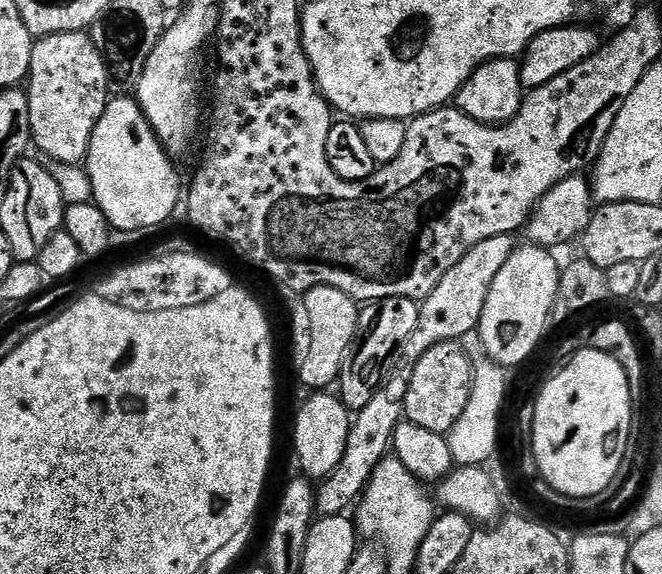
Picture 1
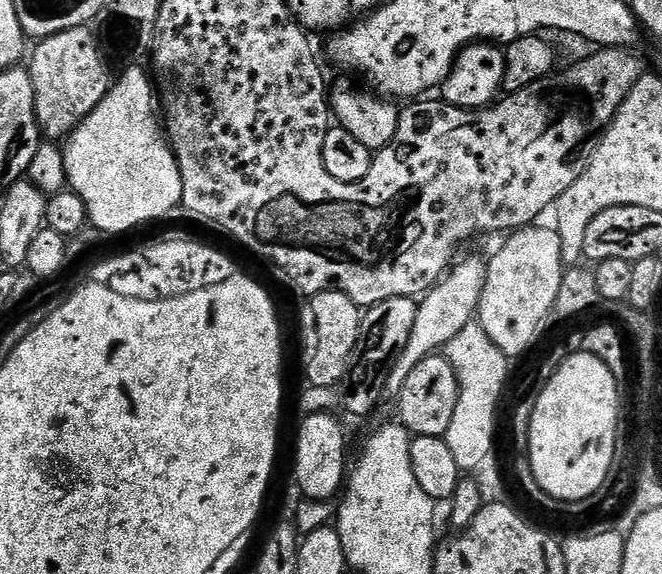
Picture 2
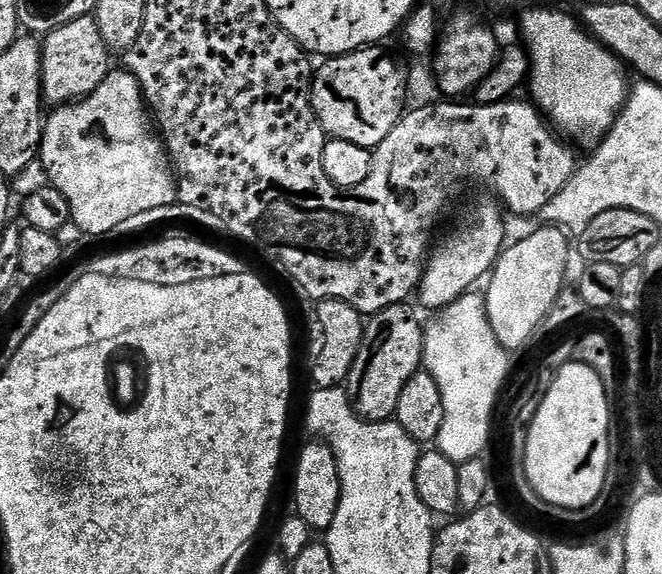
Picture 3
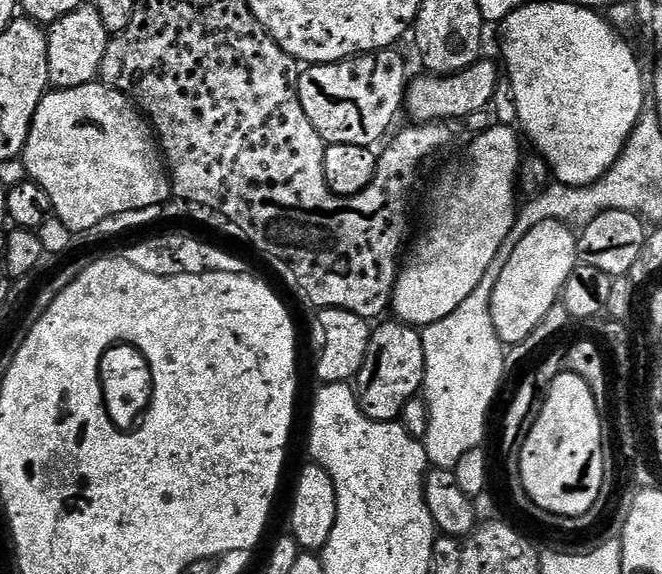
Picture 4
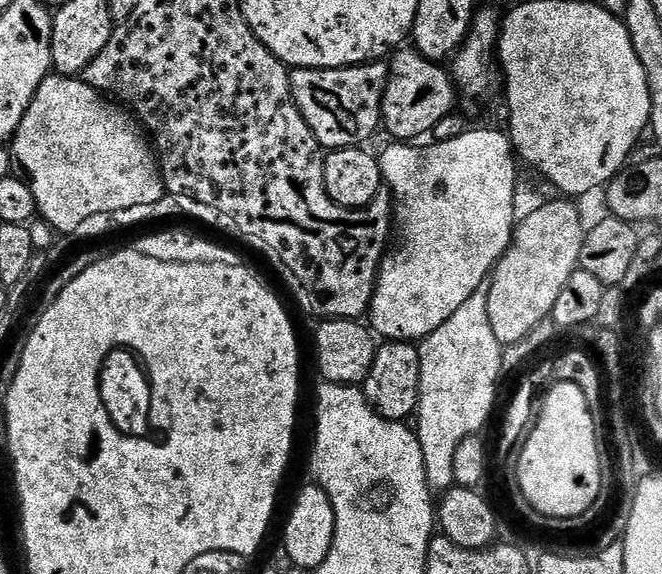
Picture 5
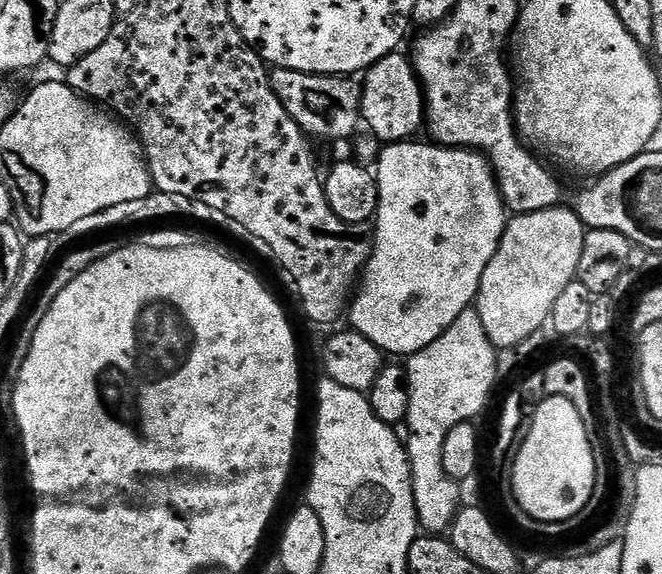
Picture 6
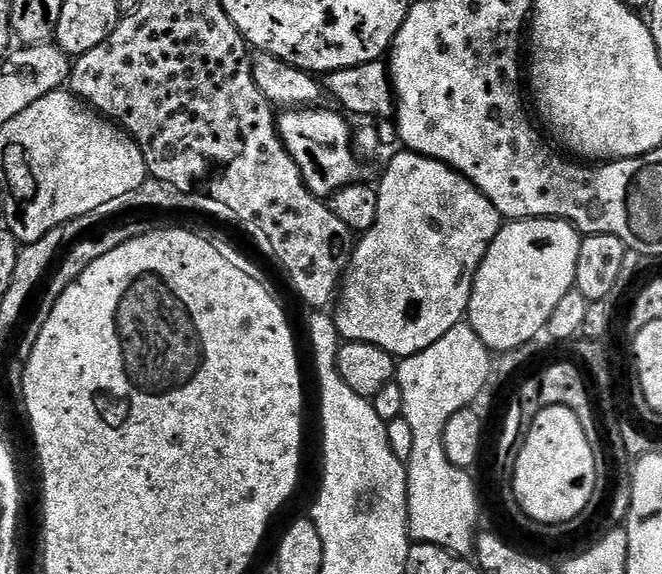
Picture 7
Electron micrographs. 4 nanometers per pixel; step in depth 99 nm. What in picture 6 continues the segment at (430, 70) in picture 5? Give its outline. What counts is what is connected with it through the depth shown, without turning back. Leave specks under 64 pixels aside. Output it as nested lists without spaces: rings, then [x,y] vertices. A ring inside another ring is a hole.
[[[397,50],[386,54],[362,76],[360,115],[365,125],[372,127],[374,135],[384,144],[398,144],[413,139],[416,131],[426,124],[426,97],[424,86],[416,75],[416,67],[407,55]]]

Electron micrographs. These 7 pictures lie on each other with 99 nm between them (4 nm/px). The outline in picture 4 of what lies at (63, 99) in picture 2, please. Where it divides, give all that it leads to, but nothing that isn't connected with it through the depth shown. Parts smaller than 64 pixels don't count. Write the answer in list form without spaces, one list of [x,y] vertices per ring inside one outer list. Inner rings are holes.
[[[86,2],[78,10],[70,10],[62,18],[47,25],[48,45],[48,83],[53,89],[73,88],[93,83],[100,75],[102,58],[106,58],[106,46],[110,33],[102,26],[102,17],[98,10]]]

